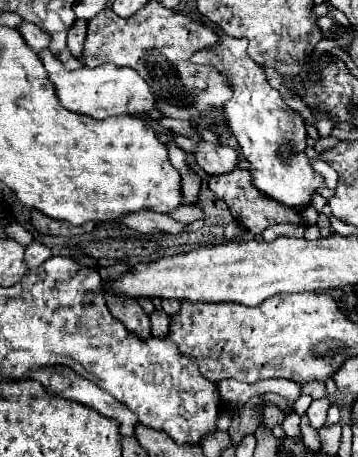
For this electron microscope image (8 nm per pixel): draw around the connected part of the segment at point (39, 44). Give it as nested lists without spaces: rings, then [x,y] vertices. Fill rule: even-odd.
[[[23,22],[17,30],[21,32],[21,36],[25,38],[25,42],[27,42],[37,54],[43,52],[43,50],[49,46],[49,42],[51,42],[51,36],[47,36],[47,32],[39,30],[35,24],[27,24],[27,22]]]

